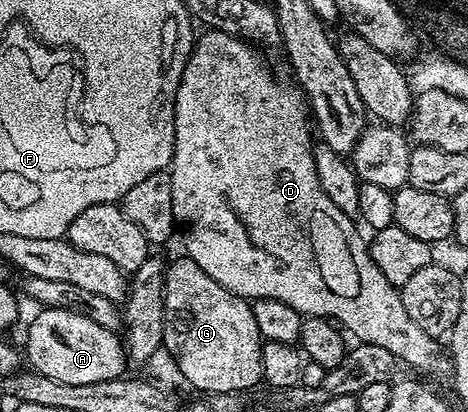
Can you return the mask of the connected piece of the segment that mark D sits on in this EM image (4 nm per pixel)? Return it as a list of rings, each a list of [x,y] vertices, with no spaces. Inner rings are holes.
[[[204,30],[204,33],[195,37],[192,45],[192,53],[186,62],[186,70],[182,70],[182,82],[178,82],[178,94],[174,98],[174,142],[176,143],[172,150],[172,162],[170,171],[172,174],[172,189],[174,190],[174,214],[176,215],[176,222],[179,231],[184,231],[184,248],[183,251],[194,262],[198,262],[198,266],[202,270],[206,270],[206,274],[210,274],[210,278],[214,278],[214,282],[218,282],[218,286],[226,286],[226,290],[230,290],[236,296],[242,296],[245,300],[251,302],[253,300],[261,300],[262,298],[278,298],[278,302],[286,302],[286,306],[294,306],[294,310],[298,310],[300,315],[305,316],[326,316],[331,318],[337,325],[342,326],[345,333],[351,334],[353,332],[357,337],[355,338],[361,344],[373,344],[374,346],[385,347],[390,350],[390,354],[396,357],[401,365],[409,364],[416,372],[425,372],[428,376],[440,376],[451,373],[452,362],[449,353],[446,351],[439,339],[430,334],[426,334],[426,330],[422,330],[422,326],[416,325],[410,318],[410,314],[406,314],[406,306],[402,306],[402,298],[400,297],[400,289],[395,288],[390,282],[386,282],[386,276],[382,274],[382,270],[378,270],[378,266],[374,266],[372,261],[372,253],[366,240],[360,237],[360,232],[356,229],[357,221],[353,217],[342,214],[342,210],[338,210],[338,206],[334,206],[334,202],[330,202],[330,198],[326,198],[326,190],[322,190],[322,182],[318,178],[318,170],[314,170],[314,154],[312,153],[314,147],[314,124],[310,119],[310,109],[307,100],[304,99],[304,93],[300,91],[295,83],[283,84],[282,81],[276,80],[274,73],[268,69],[268,64],[256,52],[257,49],[253,47],[249,41],[241,40],[239,36],[231,36],[226,32],[218,32],[215,30]]]

